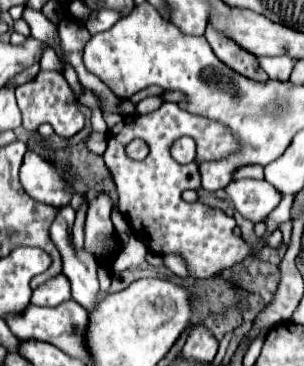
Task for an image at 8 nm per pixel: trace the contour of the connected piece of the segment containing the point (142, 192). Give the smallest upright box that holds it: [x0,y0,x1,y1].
[103,103,257,279]

